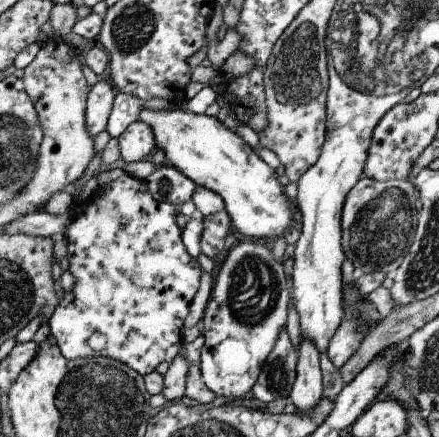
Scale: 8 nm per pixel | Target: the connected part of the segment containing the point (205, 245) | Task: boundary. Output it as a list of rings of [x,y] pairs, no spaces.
[[[225,208],[216,214],[203,216],[202,235],[200,236],[202,254],[213,259],[219,252],[222,252],[228,233],[233,233],[231,229],[232,222]]]

